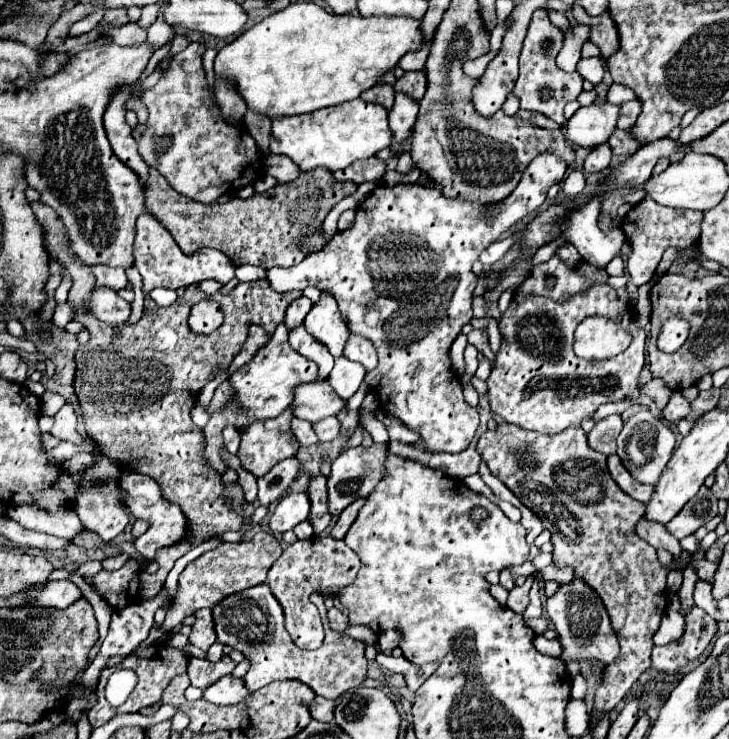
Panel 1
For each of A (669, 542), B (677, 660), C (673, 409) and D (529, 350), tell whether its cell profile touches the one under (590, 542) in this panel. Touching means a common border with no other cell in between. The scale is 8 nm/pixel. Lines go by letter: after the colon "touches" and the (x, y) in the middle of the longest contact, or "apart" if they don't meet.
A: touches (642, 538)
B: touches (651, 656)
C: apart
D: touches (538, 431)

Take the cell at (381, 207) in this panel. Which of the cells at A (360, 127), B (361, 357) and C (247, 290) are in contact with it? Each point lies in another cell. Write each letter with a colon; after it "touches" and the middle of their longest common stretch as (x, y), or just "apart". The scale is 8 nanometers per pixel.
A: apart
B: touches (374, 348)
C: touches (281, 292)

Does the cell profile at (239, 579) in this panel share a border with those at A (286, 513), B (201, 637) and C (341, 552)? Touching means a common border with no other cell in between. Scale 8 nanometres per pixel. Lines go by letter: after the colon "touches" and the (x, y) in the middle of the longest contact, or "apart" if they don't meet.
A: touches (274, 533)
B: touches (202, 608)
C: touches (272, 564)

